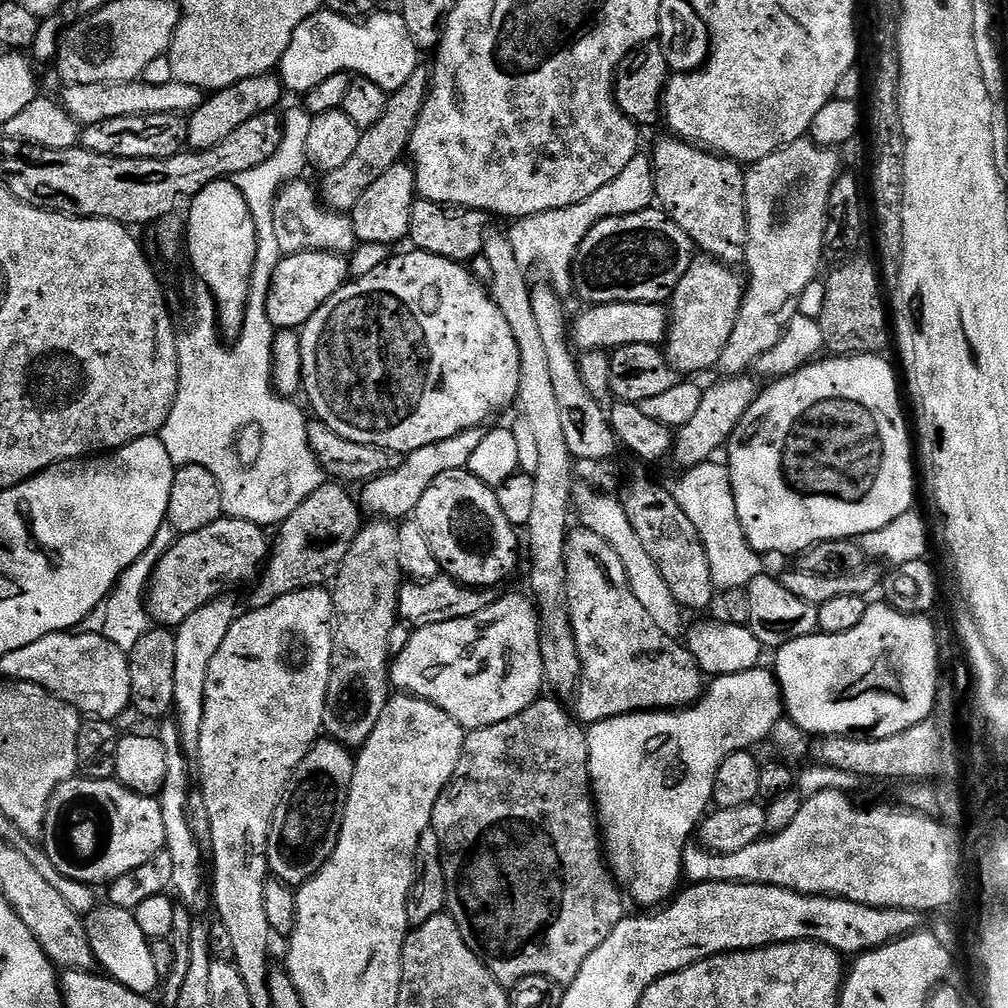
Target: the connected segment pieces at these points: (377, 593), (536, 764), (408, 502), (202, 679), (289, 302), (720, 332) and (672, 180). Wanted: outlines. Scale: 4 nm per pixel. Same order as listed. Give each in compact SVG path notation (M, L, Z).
M368 522L359 529L346 554L336 579L330 585L332 597L332 669L330 682L326 690L324 703L323 731L333 741L339 742L345 749L359 750L370 738L374 726L385 715L388 704L389 683L386 677L390 672L390 652L388 656L388 635L396 624L396 595L400 592L401 569L398 567L398 551L392 539L396 532L391 523Z
M533 706L514 719L495 728L476 730L467 741L463 741L458 766L445 786L444 793L432 811L431 835L436 835L436 844L440 847L440 874L444 879L444 900L448 903L447 915L451 916L460 931L462 942L476 956L477 960L486 961L487 971L500 984L519 985L528 982L531 976L541 976L544 980L553 980L559 986L571 984L572 979L582 970L582 962L602 946L602 942L614 927L612 908L608 905L611 898L613 881L602 861L602 842L598 837L598 821L594 815L594 801L590 795L590 781L586 775L588 761L588 738L583 727L572 722L559 724L554 722L539 707Z
M473 430L470 432L463 432L462 434L455 436L450 440L443 440L442 442L435 444L434 446L428 446L417 452L407 453L403 457L404 464L397 466L393 472L388 472L385 476L380 476L377 480L372 480L364 488L364 504L362 500L362 508L369 512L369 517L383 518L388 522L397 522L403 516L411 517L415 513L418 502L422 502L422 494L426 494L426 490L430 490L430 486L436 480L441 478L451 477L453 474L461 468L461 470L467 469L470 462L470 454L474 454L474 450L478 450L478 442L482 442L484 432L480 430Z
M232 598L212 600L206 606L202 606L186 622L175 629L176 641L171 641L172 670L174 688L172 690L172 702L174 716L180 723L180 732L188 746L195 745L196 736L200 733L200 723L204 713L204 687L206 686L206 674L210 670L210 662L214 654L218 654L218 646L222 646L222 638L230 630L230 626L236 623L238 611Z
M288 254L268 280L266 314L276 330L299 330L349 279L348 263L343 256L324 254Z
M704 262L708 264L688 264L686 271L683 276L680 277L680 281L678 282L678 286L672 292L670 297L670 305L672 304L672 309L667 309L666 312L666 349L668 348L668 360L672 363L672 368L676 372L704 372L707 368L715 369L717 365L720 363L720 359L722 358L722 350L726 350L726 342L730 342L730 334L734 332L734 322L738 318L738 310L742 306L742 302L744 301L744 289L746 287L745 281L743 279L740 280L735 276L735 271L732 270L721 270L719 267L716 267L713 263Z
M660 144L656 153L651 153L655 203L660 203L665 218L685 232L708 255L705 257L724 266L739 265L744 247L744 176L736 173L735 163L677 145Z

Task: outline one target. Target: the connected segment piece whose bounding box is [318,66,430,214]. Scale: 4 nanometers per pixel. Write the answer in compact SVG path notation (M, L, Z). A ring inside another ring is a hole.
M419 66L414 70L406 84L396 93L387 97L383 105L378 122L372 128L363 129L360 138L354 146L354 154L350 154L350 162L346 166L338 166L338 170L327 173L318 188L318 200L321 205L333 208L336 212L351 213L352 207L390 170L401 163L402 156L408 149L408 142L412 137L414 126L418 122L418 114L422 114L424 99L428 97L430 87L430 72L427 67Z

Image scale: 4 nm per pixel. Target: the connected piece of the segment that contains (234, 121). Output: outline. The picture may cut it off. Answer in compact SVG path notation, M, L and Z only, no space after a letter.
M275 75L250 78L246 82L238 82L221 92L213 92L203 101L196 111L187 117L188 132L186 128L186 144L192 152L204 152L208 148L218 146L218 142L226 142L234 130L238 130L244 122L271 113L272 108L280 100L282 85Z

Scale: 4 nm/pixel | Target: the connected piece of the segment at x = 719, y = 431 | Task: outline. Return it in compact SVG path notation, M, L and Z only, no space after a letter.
M745 374L743 376L737 377L737 378L728 378L724 381L721 381L722 384L716 384L713 386L712 389L709 390L709 392L705 391L703 395L700 397L700 401L698 402L698 410L696 413L694 413L694 418L690 418L690 422L686 422L681 428L678 429L678 431L675 433L674 436L674 443L671 445L670 448L670 456L673 456L674 459L677 460L678 463L681 464L681 469L687 470L689 468L697 468L700 464L707 464L709 461L713 459L712 456L715 454L716 451L723 449L725 445L727 445L728 439L732 437L732 432L736 427L738 426L738 422L742 422L742 418L746 414L746 410L750 410L750 406L755 402L757 395L758 395L758 387L756 388L756 384L754 381L751 380L751 375Z

